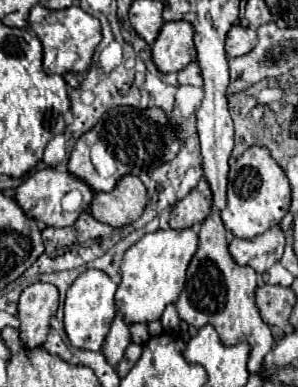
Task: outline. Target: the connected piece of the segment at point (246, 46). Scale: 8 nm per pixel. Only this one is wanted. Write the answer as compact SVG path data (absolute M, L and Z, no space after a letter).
M233 25L231 31L227 33L227 55L229 57L241 57L245 53L249 53L257 43L257 35L253 29L249 27L241 27L241 25Z

